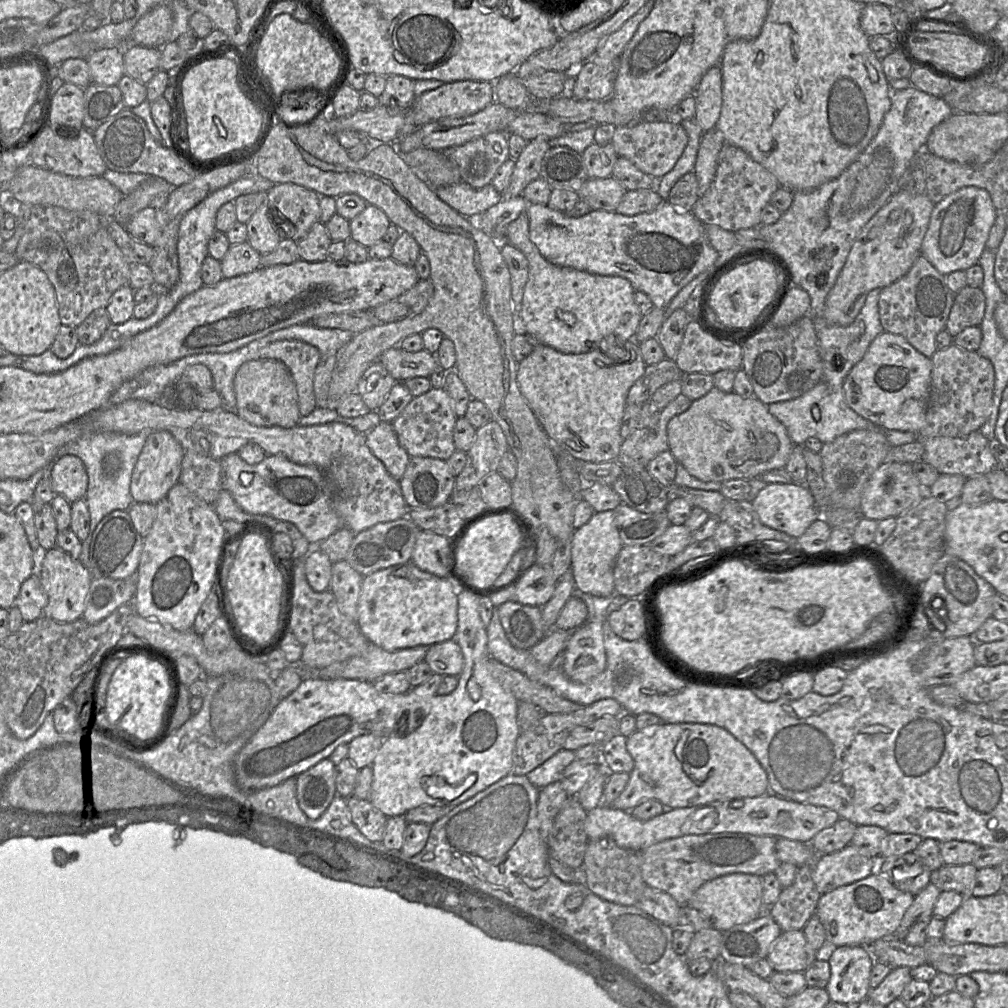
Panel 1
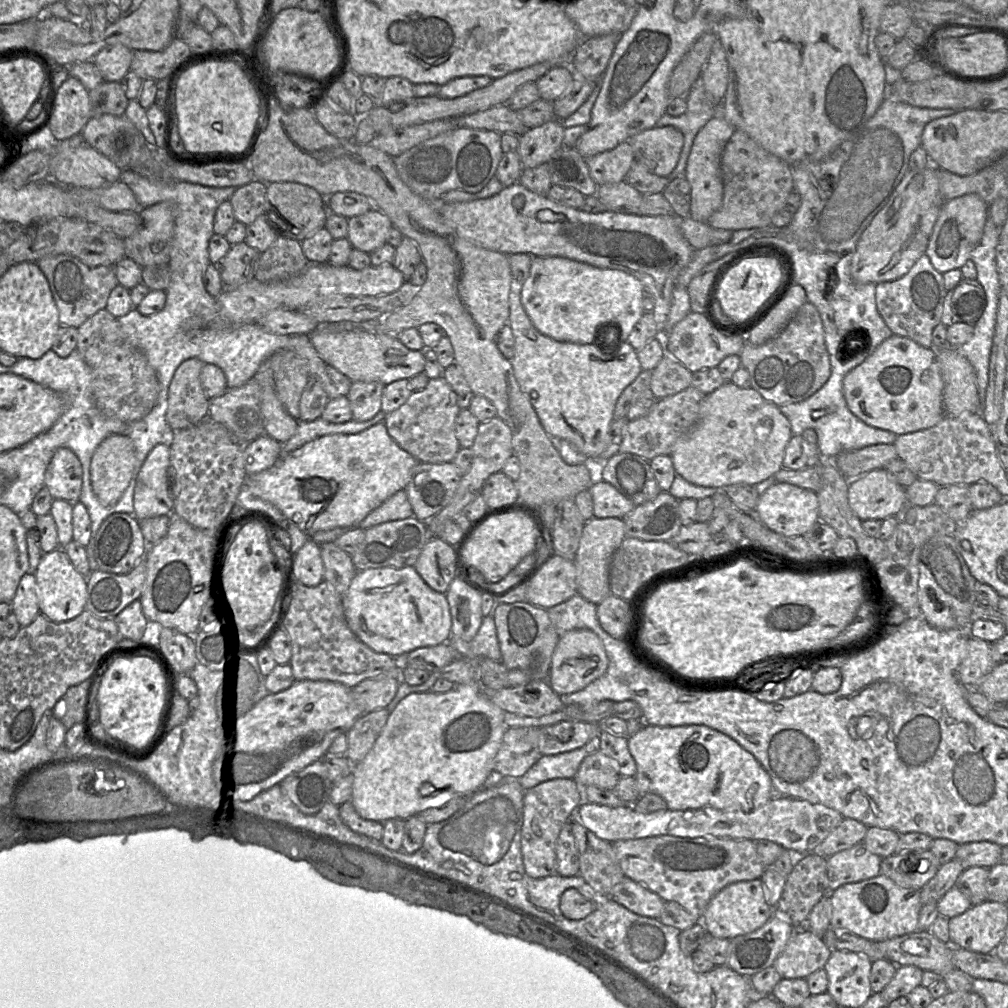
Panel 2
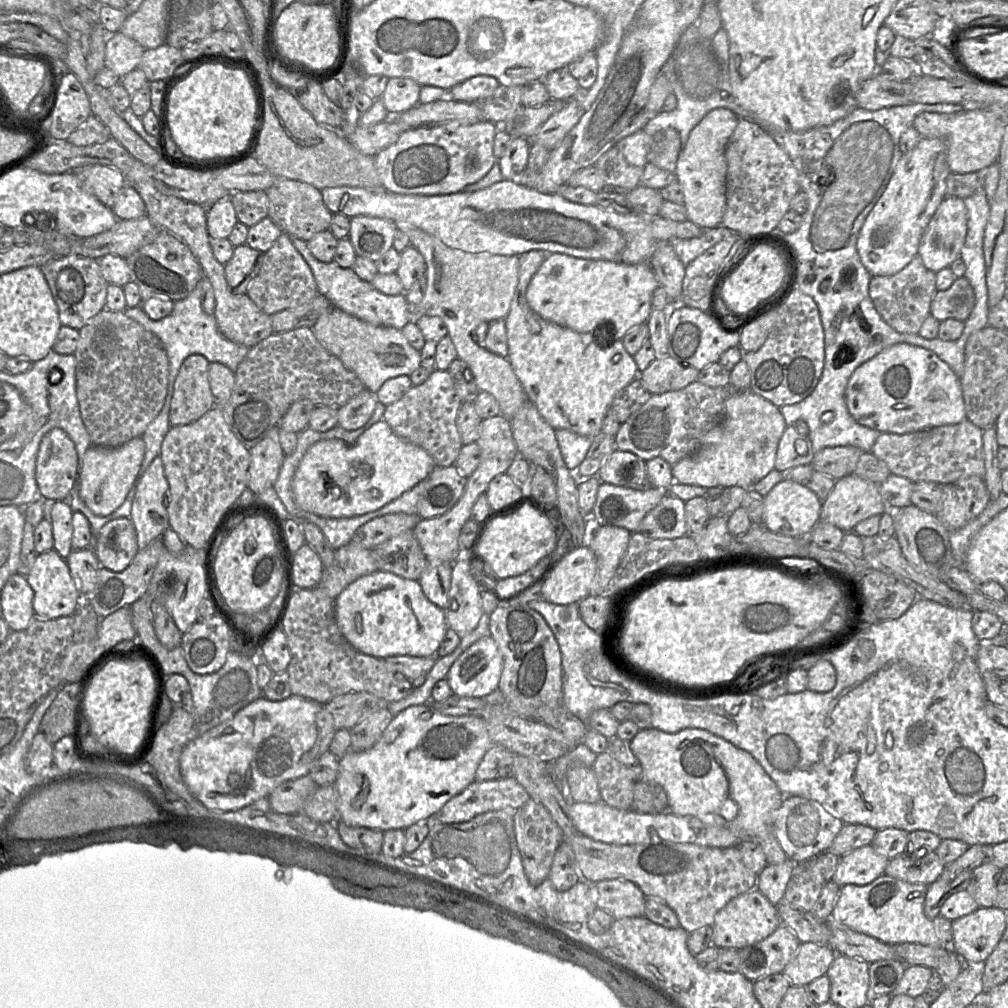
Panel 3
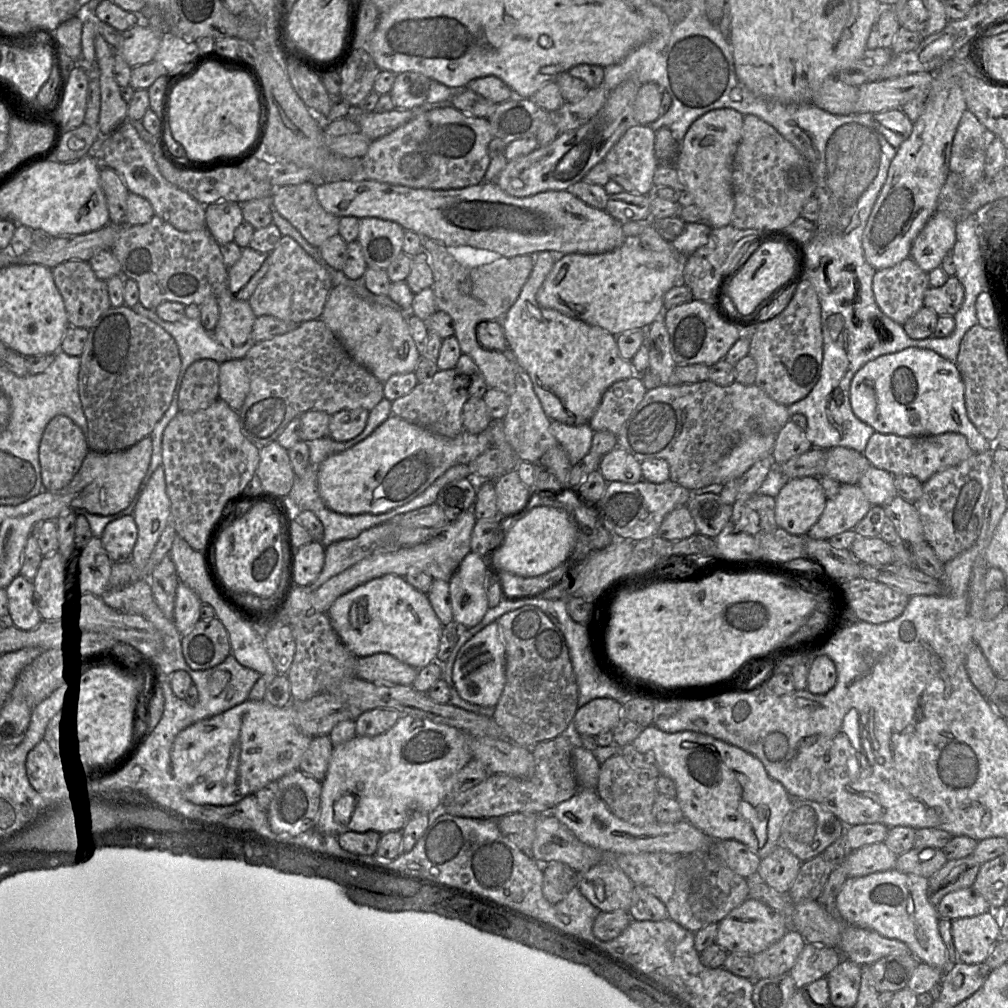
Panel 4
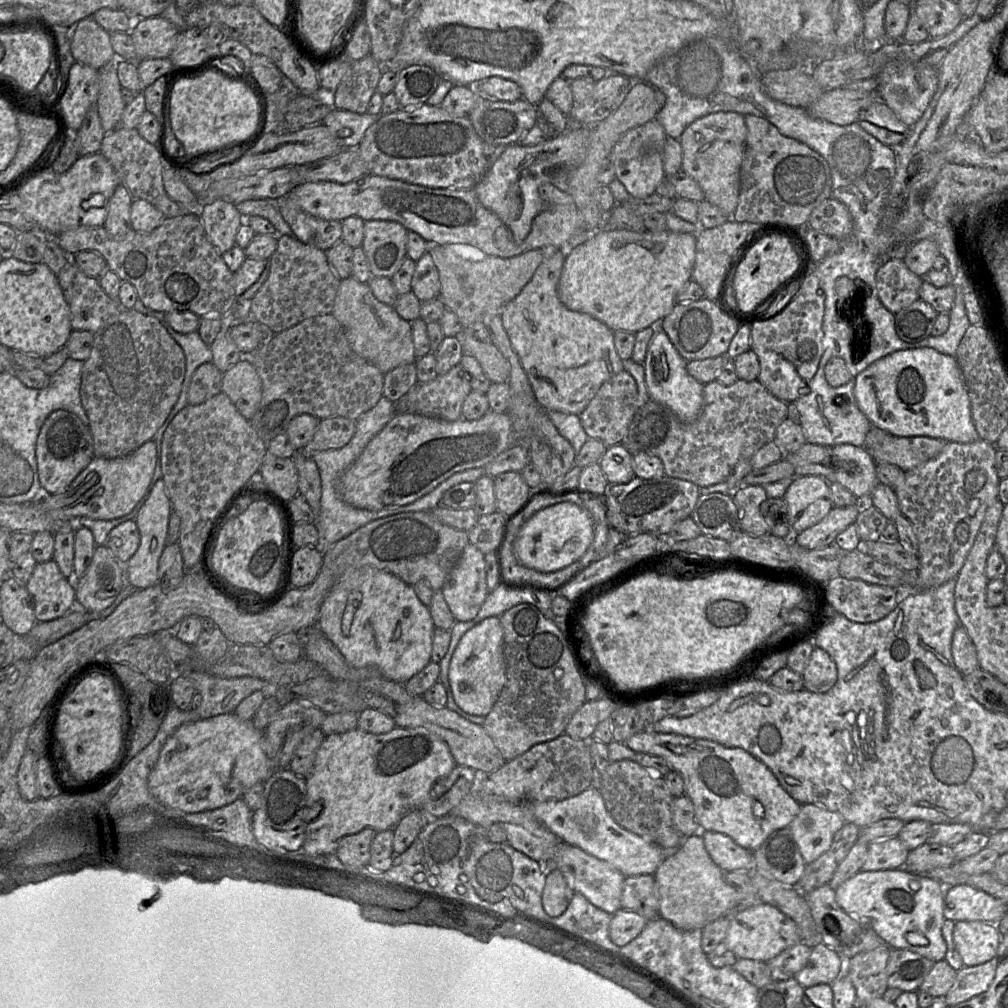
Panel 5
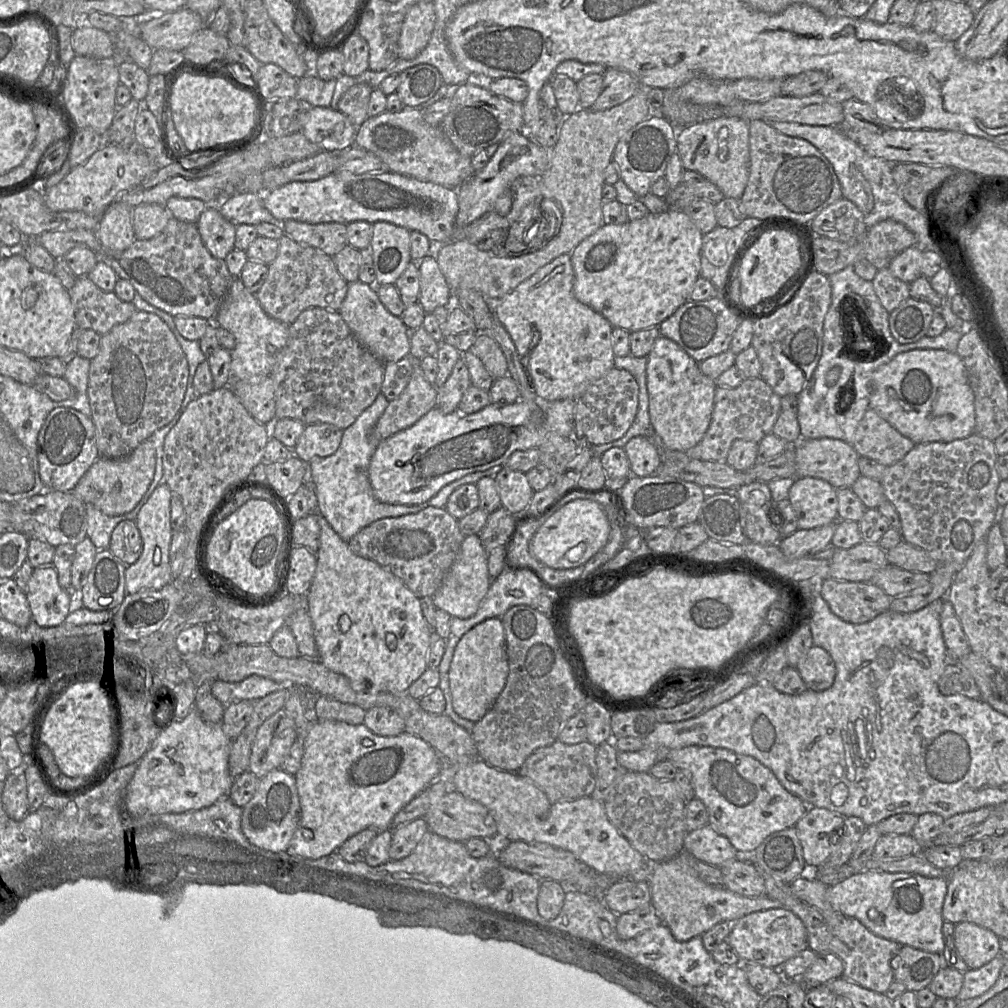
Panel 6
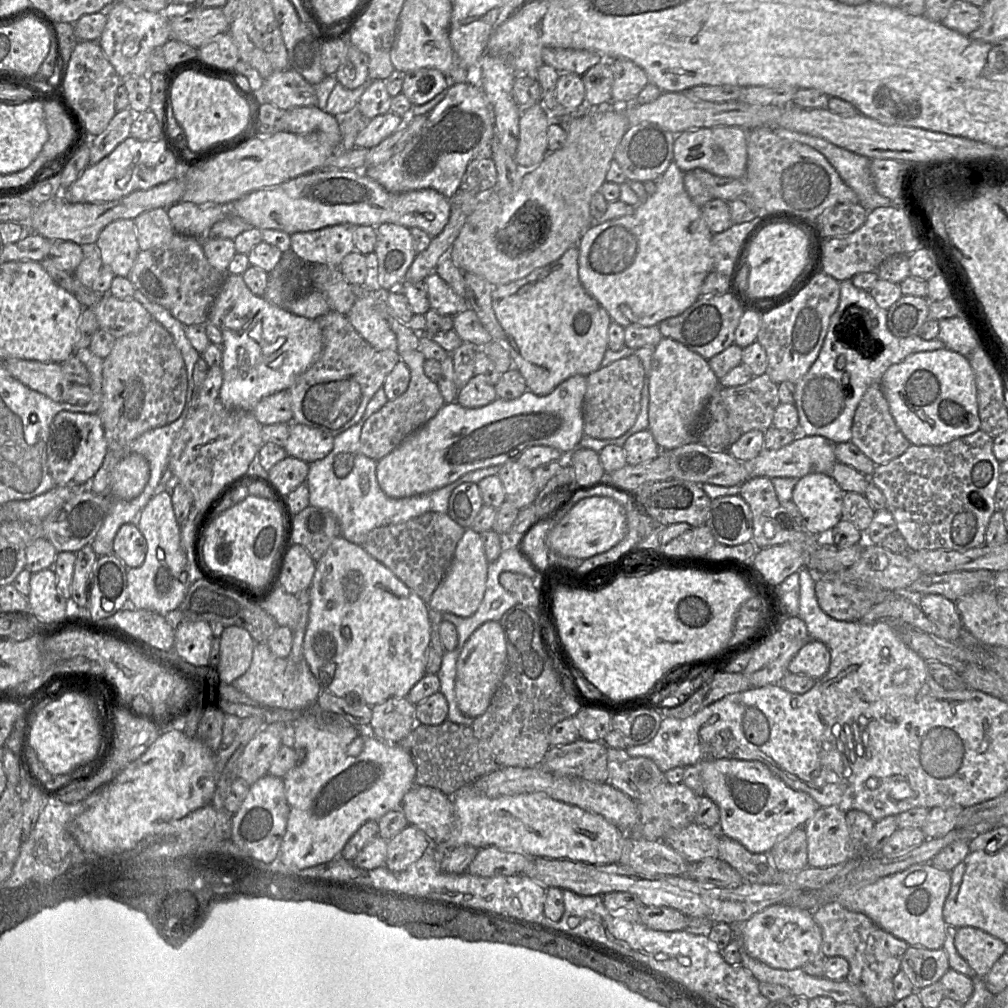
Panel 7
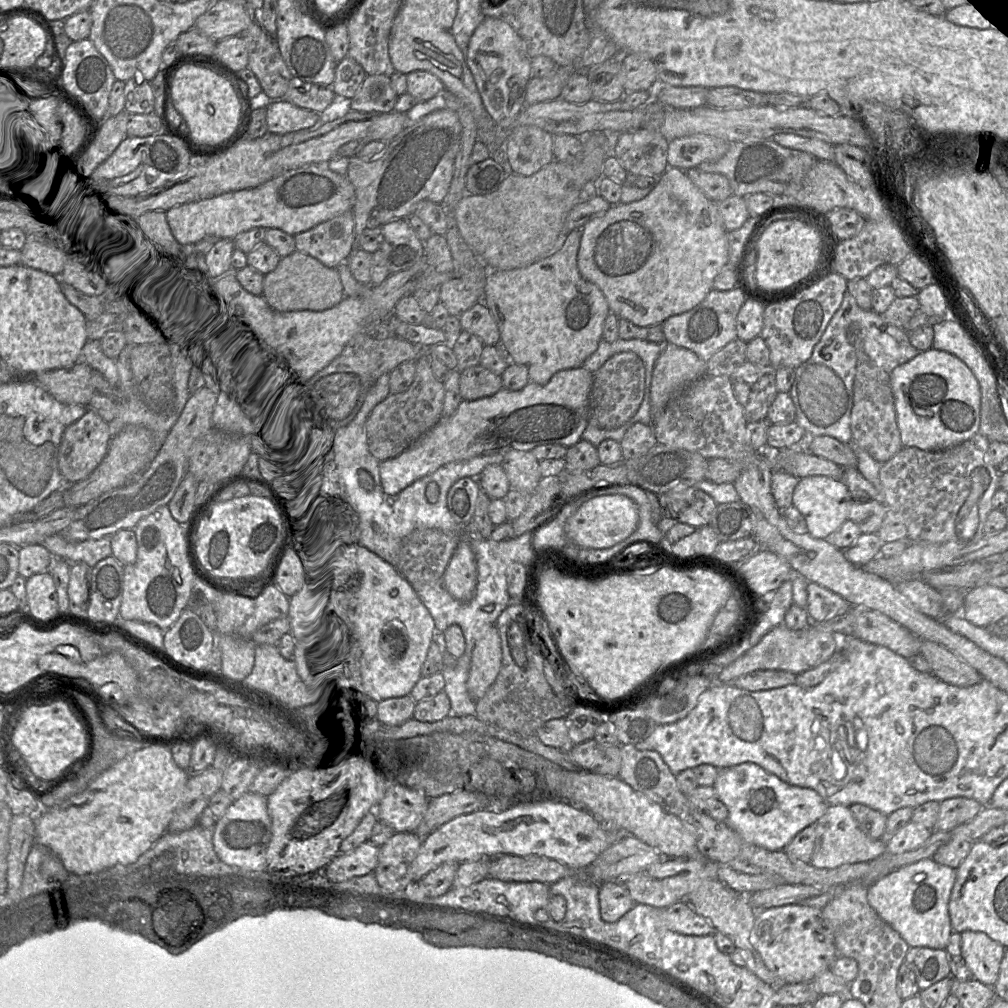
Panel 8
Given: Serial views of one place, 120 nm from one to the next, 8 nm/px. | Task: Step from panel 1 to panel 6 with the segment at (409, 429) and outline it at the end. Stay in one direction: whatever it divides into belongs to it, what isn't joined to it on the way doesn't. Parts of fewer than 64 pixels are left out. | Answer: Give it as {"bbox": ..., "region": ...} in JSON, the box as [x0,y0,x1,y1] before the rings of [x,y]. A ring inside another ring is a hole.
{"bbox":[435,354,470,414],"region":[[[461,354],[444,385],[437,388],[435,408],[445,414],[456,411],[463,394],[470,385],[469,371]]]}

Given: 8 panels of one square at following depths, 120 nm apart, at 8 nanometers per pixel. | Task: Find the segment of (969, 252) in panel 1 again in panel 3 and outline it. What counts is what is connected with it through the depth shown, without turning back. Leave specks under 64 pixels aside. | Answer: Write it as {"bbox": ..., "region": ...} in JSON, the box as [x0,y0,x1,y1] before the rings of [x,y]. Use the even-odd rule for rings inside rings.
{"bbox":[917,197,967,273],"region":[[[945,197],[921,237],[917,255],[927,269],[937,273],[960,258],[966,235],[967,209],[964,200]]]}

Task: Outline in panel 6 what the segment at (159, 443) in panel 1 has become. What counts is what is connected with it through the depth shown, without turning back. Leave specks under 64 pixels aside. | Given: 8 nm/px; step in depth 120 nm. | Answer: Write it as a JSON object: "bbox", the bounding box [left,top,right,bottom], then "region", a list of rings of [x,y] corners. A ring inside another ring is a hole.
{"bbox":[126,482,174,594],"region":[[[164,482],[160,483],[142,506],[135,519],[143,541],[143,548],[137,561],[131,565],[126,565],[126,594],[134,594],[142,589],[159,590],[174,579],[169,561],[170,544],[173,536],[171,526],[171,496],[172,491],[168,485]]]}

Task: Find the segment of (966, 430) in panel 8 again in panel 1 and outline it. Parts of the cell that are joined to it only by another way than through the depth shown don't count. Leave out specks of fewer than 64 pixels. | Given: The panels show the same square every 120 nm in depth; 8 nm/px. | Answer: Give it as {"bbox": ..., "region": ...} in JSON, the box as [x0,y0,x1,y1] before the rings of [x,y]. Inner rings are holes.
{"bbox":[845,331,931,433],"region":[[[883,331],[845,377],[845,401],[875,427],[918,433],[925,424],[931,370],[931,358],[918,352],[903,336]]]}

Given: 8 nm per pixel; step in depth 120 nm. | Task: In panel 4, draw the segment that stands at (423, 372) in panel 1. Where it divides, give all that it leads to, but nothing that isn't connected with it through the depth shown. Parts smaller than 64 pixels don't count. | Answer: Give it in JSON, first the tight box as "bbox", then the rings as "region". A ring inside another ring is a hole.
{"bbox":[319,285,420,384],"region":[[[337,285],[330,291],[319,319],[341,342],[350,357],[384,384],[392,375],[413,372],[420,360],[407,322],[408,314],[401,309],[368,302],[350,287]]]}

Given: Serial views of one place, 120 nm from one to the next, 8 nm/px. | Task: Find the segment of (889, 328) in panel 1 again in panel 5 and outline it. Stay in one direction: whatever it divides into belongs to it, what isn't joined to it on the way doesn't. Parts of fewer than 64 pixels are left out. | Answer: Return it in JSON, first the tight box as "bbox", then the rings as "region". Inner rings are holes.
{"bbox":[876,259,924,314],"region":[[[885,259],[876,273],[876,286],[882,304],[893,314],[908,307],[919,299],[919,290],[924,277],[914,274],[903,259]]]}

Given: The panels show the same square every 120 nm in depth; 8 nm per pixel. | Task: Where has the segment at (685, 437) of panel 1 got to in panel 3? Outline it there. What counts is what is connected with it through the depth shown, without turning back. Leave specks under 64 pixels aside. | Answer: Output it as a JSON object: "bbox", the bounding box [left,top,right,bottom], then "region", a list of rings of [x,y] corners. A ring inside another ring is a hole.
{"bbox":[672,389,787,490],"region":[[[750,389],[737,391],[725,401],[721,420],[704,436],[700,447],[672,466],[674,481],[701,487],[739,486],[746,490],[751,489],[775,468],[778,444],[786,427],[787,424],[779,407]]]}

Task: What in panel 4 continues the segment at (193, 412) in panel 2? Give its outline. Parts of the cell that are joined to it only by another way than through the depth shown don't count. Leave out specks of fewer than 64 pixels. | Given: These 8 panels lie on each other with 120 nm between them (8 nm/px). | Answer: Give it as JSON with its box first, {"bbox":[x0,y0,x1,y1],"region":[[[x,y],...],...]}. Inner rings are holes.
{"bbox":[178,359,219,413],"region":[[[199,359],[186,370],[178,395],[180,413],[193,413],[219,399],[219,363]]]}

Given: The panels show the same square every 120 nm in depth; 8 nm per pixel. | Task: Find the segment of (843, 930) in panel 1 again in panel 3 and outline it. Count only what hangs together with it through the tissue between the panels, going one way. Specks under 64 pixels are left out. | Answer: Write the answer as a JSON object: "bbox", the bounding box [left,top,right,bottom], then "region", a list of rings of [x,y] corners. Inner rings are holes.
{"bbox":[830,874,941,947],"region":[[[886,874],[867,885],[847,884],[841,887],[830,918],[887,944],[916,943],[941,947],[934,921],[924,914],[927,888]]]}

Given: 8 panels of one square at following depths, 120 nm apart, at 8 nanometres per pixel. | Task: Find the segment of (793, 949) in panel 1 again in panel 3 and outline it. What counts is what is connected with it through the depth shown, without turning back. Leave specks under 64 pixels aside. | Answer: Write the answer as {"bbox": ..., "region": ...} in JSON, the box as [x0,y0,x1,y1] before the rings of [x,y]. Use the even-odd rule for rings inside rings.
{"bbox":[782,942,836,987],"region":[[[802,942],[782,972],[792,985],[804,987],[825,975],[835,956],[836,953],[827,944]]]}

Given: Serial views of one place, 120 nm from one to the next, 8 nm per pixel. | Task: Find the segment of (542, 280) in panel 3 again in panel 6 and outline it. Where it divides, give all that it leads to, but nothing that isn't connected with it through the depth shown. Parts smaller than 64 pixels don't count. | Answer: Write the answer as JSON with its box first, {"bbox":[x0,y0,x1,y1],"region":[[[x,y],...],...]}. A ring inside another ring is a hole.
{"bbox":[570,210,703,332],"region":[[[682,210],[649,213],[623,224],[603,224],[570,253],[574,270],[573,294],[582,304],[601,314],[615,328],[634,332],[659,327],[689,300],[700,277],[703,234]]]}

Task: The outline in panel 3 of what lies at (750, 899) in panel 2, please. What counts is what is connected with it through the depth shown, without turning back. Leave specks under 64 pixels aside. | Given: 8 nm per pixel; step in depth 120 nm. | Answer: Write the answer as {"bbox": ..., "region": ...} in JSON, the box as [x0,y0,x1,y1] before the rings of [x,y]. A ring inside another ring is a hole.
{"bbox":[713,887,781,949],"region":[[[755,887],[731,899],[719,910],[713,923],[713,943],[716,947],[741,949],[757,943],[781,925],[777,907]]]}

